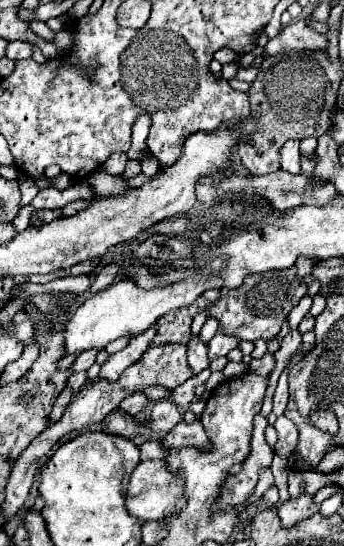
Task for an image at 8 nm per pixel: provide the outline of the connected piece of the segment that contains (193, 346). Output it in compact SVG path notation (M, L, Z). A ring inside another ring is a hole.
M194 335L188 343L188 365L192 367L194 373L200 373L204 369L208 369L210 361L208 361L208 355L206 355L206 345L198 339L198 335Z

